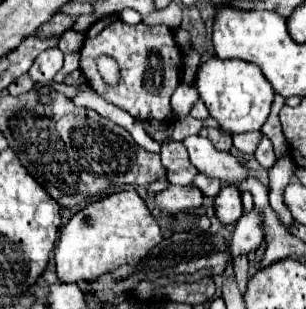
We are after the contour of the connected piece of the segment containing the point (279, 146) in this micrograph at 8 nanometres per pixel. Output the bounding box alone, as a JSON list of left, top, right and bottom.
[261,94,289,159]

